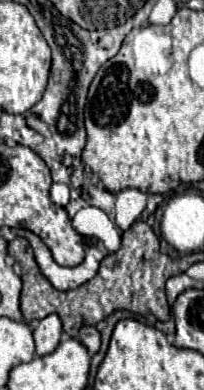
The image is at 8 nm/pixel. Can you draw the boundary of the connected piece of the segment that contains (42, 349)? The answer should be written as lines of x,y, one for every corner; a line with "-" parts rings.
47,315
45,319
41,319
39,327
33,331
33,337
35,337
35,347
37,347
35,353
39,357
43,357
45,353
53,353
53,349
57,349
63,337
61,319
57,315

